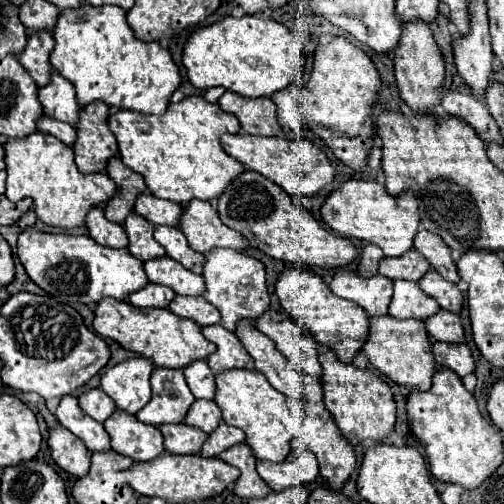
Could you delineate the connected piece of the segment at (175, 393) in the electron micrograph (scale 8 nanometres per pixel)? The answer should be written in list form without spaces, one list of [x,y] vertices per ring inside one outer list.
[[[155,368],[151,376],[153,396],[149,404],[137,412],[137,420],[151,426],[161,424],[181,424],[195,402],[183,370]]]

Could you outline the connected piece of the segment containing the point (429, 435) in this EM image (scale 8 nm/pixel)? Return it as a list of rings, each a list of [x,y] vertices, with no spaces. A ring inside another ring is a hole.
[[[439,370],[433,376],[431,390],[427,390],[427,392],[411,390],[411,394],[407,398],[407,418],[409,418],[411,432],[415,434],[415,438],[425,448],[431,474],[441,482],[461,484],[463,488],[473,490],[473,488],[481,486],[499,468],[499,464],[503,462],[503,440],[501,440],[501,434],[497,432],[497,428],[491,422],[487,422],[479,414],[479,408],[477,408],[477,402],[473,398],[473,394],[467,392],[467,388],[463,386],[461,378],[455,372]]]

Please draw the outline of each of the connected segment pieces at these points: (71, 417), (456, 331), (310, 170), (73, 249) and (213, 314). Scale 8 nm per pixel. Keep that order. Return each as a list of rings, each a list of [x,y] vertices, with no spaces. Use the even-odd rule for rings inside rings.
[[[75,396],[61,398],[61,404],[59,404],[55,416],[63,428],[67,428],[71,434],[75,434],[87,446],[89,452],[111,450],[109,434],[105,432],[103,424],[93,422],[93,418],[87,418],[87,414],[79,410],[79,402]]]
[[[439,310],[433,318],[429,318],[429,322],[425,322],[425,326],[427,326],[427,334],[435,342],[461,344],[465,340],[463,326],[461,326],[461,318],[457,314]]]
[[[225,134],[221,138],[221,146],[231,158],[239,160],[249,170],[263,174],[293,198],[311,198],[335,178],[335,170],[327,154],[305,138],[285,140],[285,138],[265,138],[249,134]]]
[[[25,230],[19,236],[17,256],[27,276],[51,296],[65,304],[87,304],[95,306],[103,298],[127,300],[129,294],[149,284],[143,270],[143,262],[137,260],[129,250],[113,250],[97,244],[89,236],[69,234],[39,234],[37,230]]]
[[[177,296],[171,302],[169,310],[173,314],[179,314],[181,318],[193,320],[199,326],[211,326],[221,320],[221,314],[217,314],[217,308],[213,308],[213,304],[209,304],[201,296]]]

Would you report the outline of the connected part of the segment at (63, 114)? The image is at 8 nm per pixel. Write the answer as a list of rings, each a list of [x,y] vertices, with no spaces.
[[[53,72],[51,82],[45,88],[39,88],[39,102],[43,104],[45,114],[49,114],[51,118],[69,122],[73,128],[77,126],[79,106],[77,106],[73,84],[69,84],[57,72]]]

